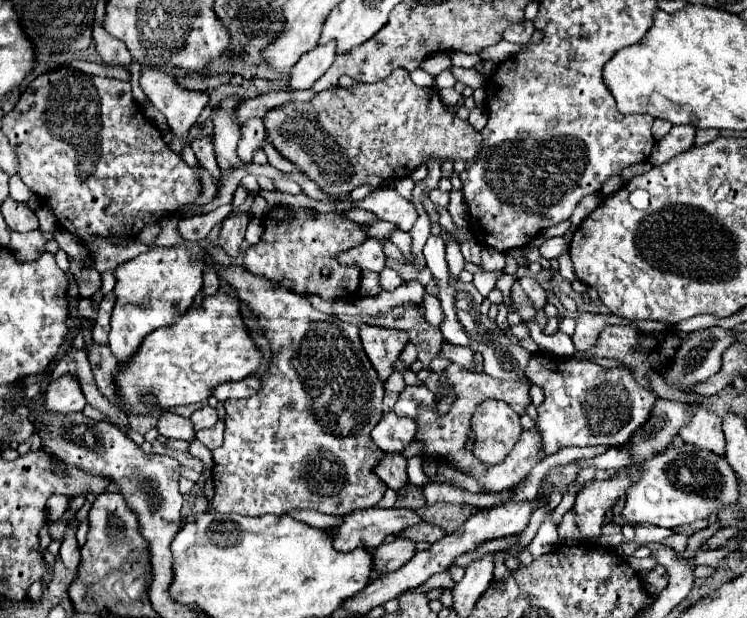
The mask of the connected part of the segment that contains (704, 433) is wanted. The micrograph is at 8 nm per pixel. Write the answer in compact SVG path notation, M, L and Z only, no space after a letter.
M697 405L695 415L689 425L681 429L681 439L697 449L709 449L719 457L725 457L725 437L721 429L721 419L707 409L707 405Z

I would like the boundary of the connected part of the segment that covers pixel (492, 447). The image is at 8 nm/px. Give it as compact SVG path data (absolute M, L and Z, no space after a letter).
M489 399L489 401L481 403L481 405L477 405L477 409L473 413L473 419L471 419L471 435L475 439L473 453L481 461L485 461L487 465L495 465L511 451L511 447L515 445L521 431L523 431L523 427L519 423L519 415L507 403Z

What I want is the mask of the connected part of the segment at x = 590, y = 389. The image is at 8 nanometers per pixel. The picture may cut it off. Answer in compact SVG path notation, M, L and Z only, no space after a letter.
M535 353L529 357L529 365L525 369L525 377L529 377L531 383L539 385L545 391L543 403L537 407L539 421L537 429L543 437L543 449L547 455L555 453L561 447L567 445L577 445L577 447L587 447L587 445L607 445L607 447L623 447L631 433L641 427L653 407L655 393L649 389L643 389L637 385L633 379L631 371L627 367L601 367L591 361L579 361L579 359L569 359L569 357L557 357L551 353Z

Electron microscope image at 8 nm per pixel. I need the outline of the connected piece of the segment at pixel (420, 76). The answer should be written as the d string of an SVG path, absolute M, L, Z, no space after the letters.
M423 69L411 71L411 79L413 79L413 83L419 85L419 87L431 87L431 85L433 85L433 77L431 77L427 71L423 71Z

